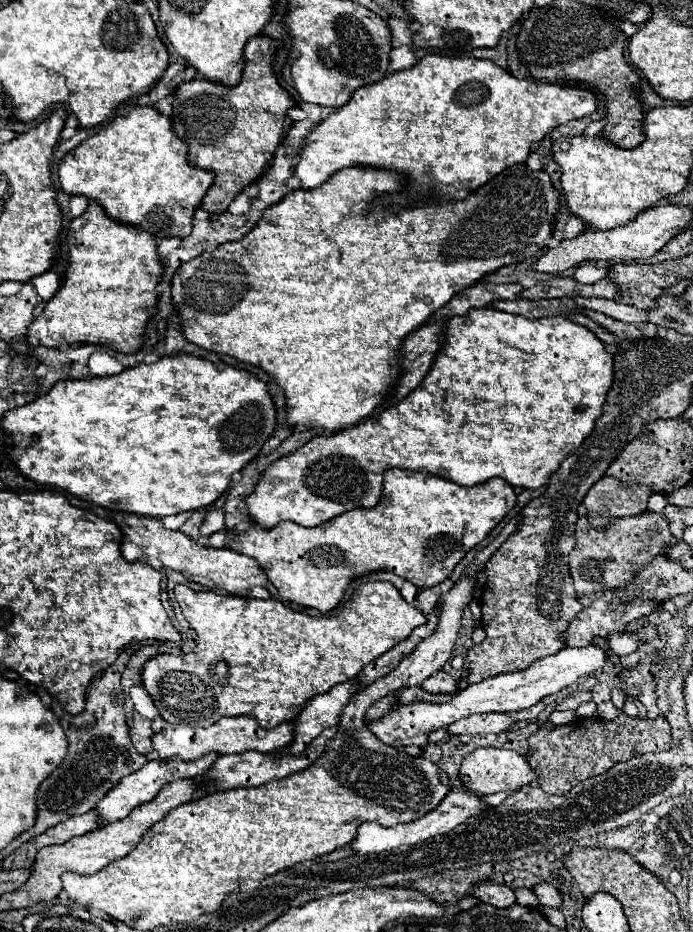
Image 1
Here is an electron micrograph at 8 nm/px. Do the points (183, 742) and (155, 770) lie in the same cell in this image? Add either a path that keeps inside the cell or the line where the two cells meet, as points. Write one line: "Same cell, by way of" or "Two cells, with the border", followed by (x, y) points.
Two cells, with the border (155, 758), (160, 761), (169, 761), (171, 758), (182, 759), (182, 761), (197, 761), (210, 753), (217, 753), (219, 756)

